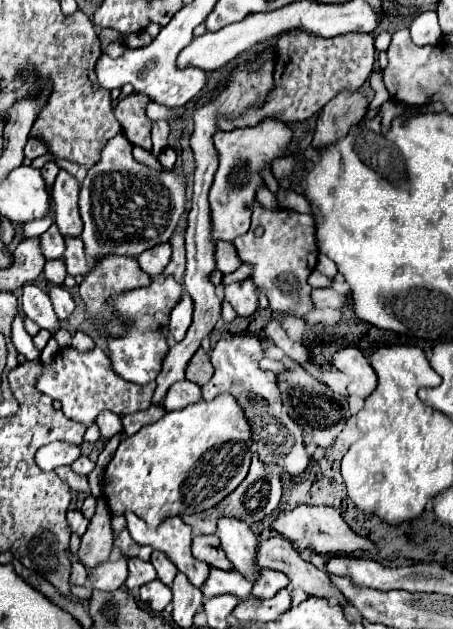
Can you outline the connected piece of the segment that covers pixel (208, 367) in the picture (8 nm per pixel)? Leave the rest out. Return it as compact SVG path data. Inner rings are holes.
M200 348L194 356L192 356L192 362L188 362L188 368L186 368L186 378L204 386L210 378L212 378L212 362L210 362L210 356L206 354L204 348Z

